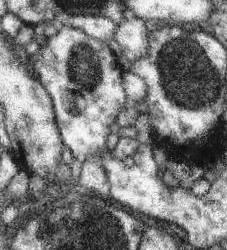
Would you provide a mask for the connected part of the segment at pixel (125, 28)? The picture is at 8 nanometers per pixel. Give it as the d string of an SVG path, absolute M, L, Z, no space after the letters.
M137 17L122 22L115 39L120 44L125 56L135 63L149 53L150 33L146 20Z

